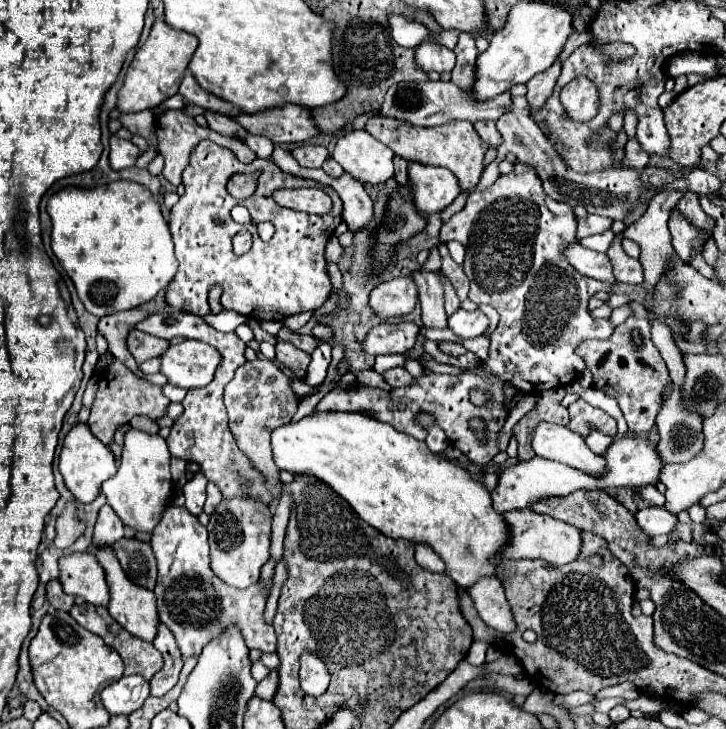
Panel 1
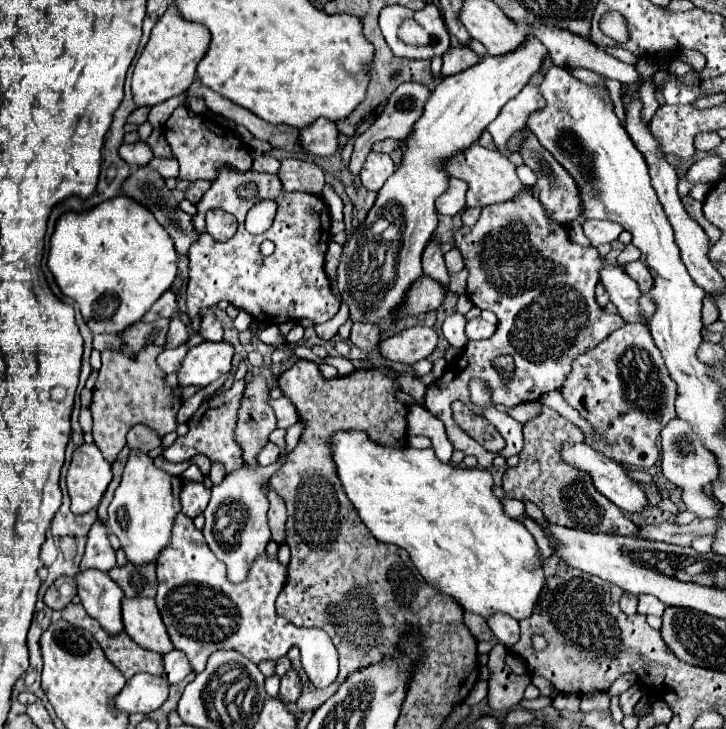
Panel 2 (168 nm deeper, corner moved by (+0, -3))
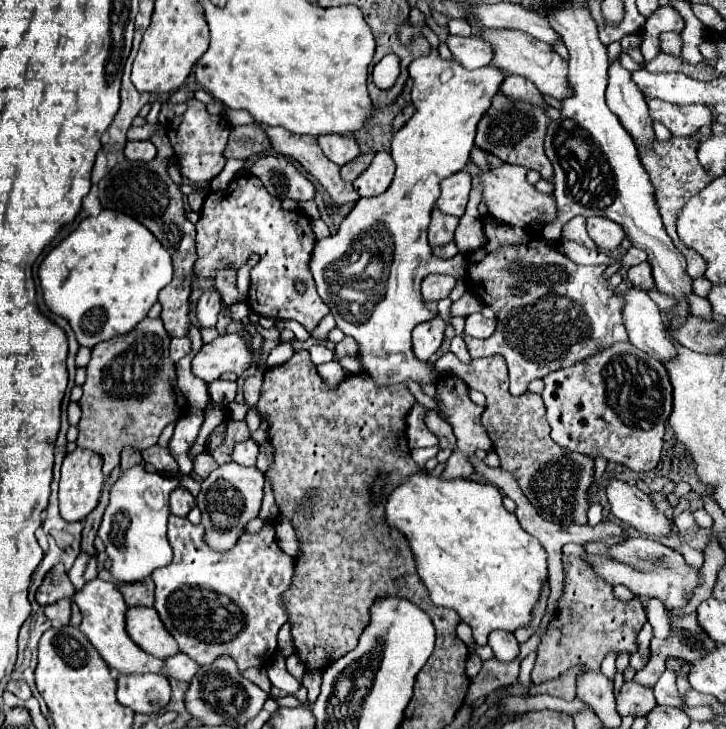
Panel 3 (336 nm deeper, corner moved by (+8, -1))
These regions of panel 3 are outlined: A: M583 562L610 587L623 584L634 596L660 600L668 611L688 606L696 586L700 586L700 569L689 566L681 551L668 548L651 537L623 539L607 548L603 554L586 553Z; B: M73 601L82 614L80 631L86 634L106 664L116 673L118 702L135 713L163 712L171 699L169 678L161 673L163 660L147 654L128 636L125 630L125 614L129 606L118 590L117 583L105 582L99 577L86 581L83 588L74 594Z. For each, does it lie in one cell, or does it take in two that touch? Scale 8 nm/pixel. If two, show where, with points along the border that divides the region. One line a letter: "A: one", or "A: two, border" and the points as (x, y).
A: one
B: two, border (161, 673), (138, 673), (116, 674)

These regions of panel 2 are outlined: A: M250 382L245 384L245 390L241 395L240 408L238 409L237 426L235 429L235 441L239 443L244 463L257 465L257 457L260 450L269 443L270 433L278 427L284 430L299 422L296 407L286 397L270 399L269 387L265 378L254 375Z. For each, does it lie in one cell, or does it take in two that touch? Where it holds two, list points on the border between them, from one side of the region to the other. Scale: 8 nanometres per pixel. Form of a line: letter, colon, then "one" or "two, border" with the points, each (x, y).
A: two, border (271, 399), (268, 402), (275, 416), (275, 424), (277, 426)

